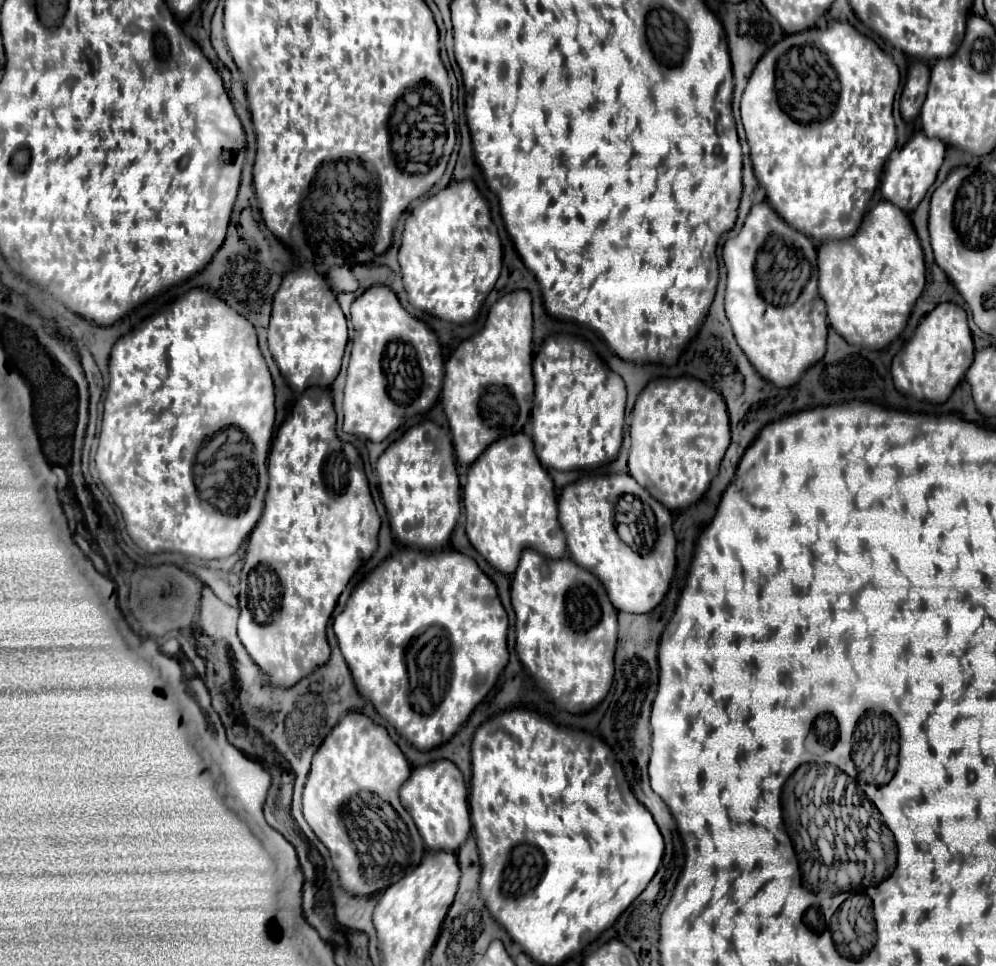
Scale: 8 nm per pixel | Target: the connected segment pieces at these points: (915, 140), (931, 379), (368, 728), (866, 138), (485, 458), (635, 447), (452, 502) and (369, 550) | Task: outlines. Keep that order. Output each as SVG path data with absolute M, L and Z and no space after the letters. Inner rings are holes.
M915 132L911 140L899 150L899 154L891 156L889 160L889 166L881 182L883 198L887 202L893 202L903 212L911 214L917 208L917 204L923 200L931 184L935 182L937 172L943 164L943 156L945 156L945 144L941 144L941 140L929 140L923 132Z
M939 304L917 326L913 338L897 352L891 364L893 384L899 392L931 404L943 404L973 364L973 340L967 326L967 314L957 304Z
M359 712L347 714L315 752L303 790L303 814L315 836L327 846L333 868L339 874L341 888L347 894L373 896L375 892L387 890L419 866L425 846L411 816L399 804L399 788L409 774L411 766L399 746L389 738L387 730Z
M831 22L831 26L825 30L811 28L797 36L785 36L781 44L775 44L761 58L761 64L757 64L753 70L753 76L743 92L741 120L751 148L755 178L765 190L771 208L785 222L789 222L791 228L817 244L825 240L845 240L857 232L867 210L865 206L877 188L883 166L897 144L893 122L893 98L897 88L899 68L893 58L885 54L873 40L859 34L849 22ZM825 112L833 114L831 118L819 122L819 116L825 116Z
M519 432L517 436L507 436L505 440L497 440L497 444L491 444L469 468L467 484L463 488L463 506L465 506L465 528L467 538L473 544L473 548L501 574L513 576L517 568L517 560L525 548L531 548L539 552L545 558L563 558L565 556L565 534L561 532L561 526L557 524L557 498L553 480L539 464L535 452L533 452L533 440Z
M655 378L639 394L631 414L631 454L629 474L667 510L685 510L695 504L711 480L719 474L719 464L729 446L729 416L725 400L693 378Z
M429 420L409 428L381 454L377 476L393 536L403 544L425 550L443 548L461 514L459 476L449 432Z
M309 388L309 392L311 394L303 394L297 398L293 412L289 414L289 418L281 424L281 428L278 428L275 434L271 454L268 457L269 485L267 498L265 498L265 510L249 536L247 558L245 558L245 564L241 570L239 638L245 646L245 650L249 652L249 656L255 660L255 664L269 676L273 688L291 688L299 680L309 676L317 666L323 666L329 660L329 644L327 644L327 634L325 634L327 622L329 622L331 612L337 604L337 598L345 590L347 582L353 578L353 574L359 570L363 562L371 558L373 552L377 550L377 534L379 534L379 524L381 524L375 504L373 504L373 498L371 498L371 492L369 492L369 484L365 478L365 470L363 470L363 462L361 462L359 452L351 444L341 442L335 434L335 410L333 410L333 398L331 398L329 390Z

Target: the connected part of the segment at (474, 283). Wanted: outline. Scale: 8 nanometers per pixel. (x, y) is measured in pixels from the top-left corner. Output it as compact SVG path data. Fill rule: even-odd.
M471 180L451 182L445 190L437 192L429 200L423 200L411 212L403 230L399 264L401 264L407 300L413 308L423 310L451 324L465 324L479 314L481 304L493 290L501 272L501 242L499 242L497 228L491 222L489 206L485 204L483 196L477 192Z

